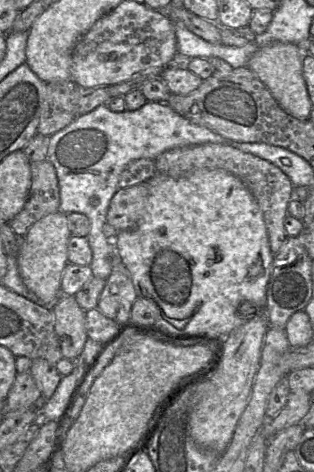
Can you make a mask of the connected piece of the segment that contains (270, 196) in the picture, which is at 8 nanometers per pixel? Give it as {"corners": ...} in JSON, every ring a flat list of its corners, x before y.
{"corners":[[205,143,167,150,155,159,156,171,172,178,188,176,197,170,221,169,238,177,256,199,264,217,270,248,276,254,288,237,284,219,288,214,293,184,288,176,271,162,228,144]]}

